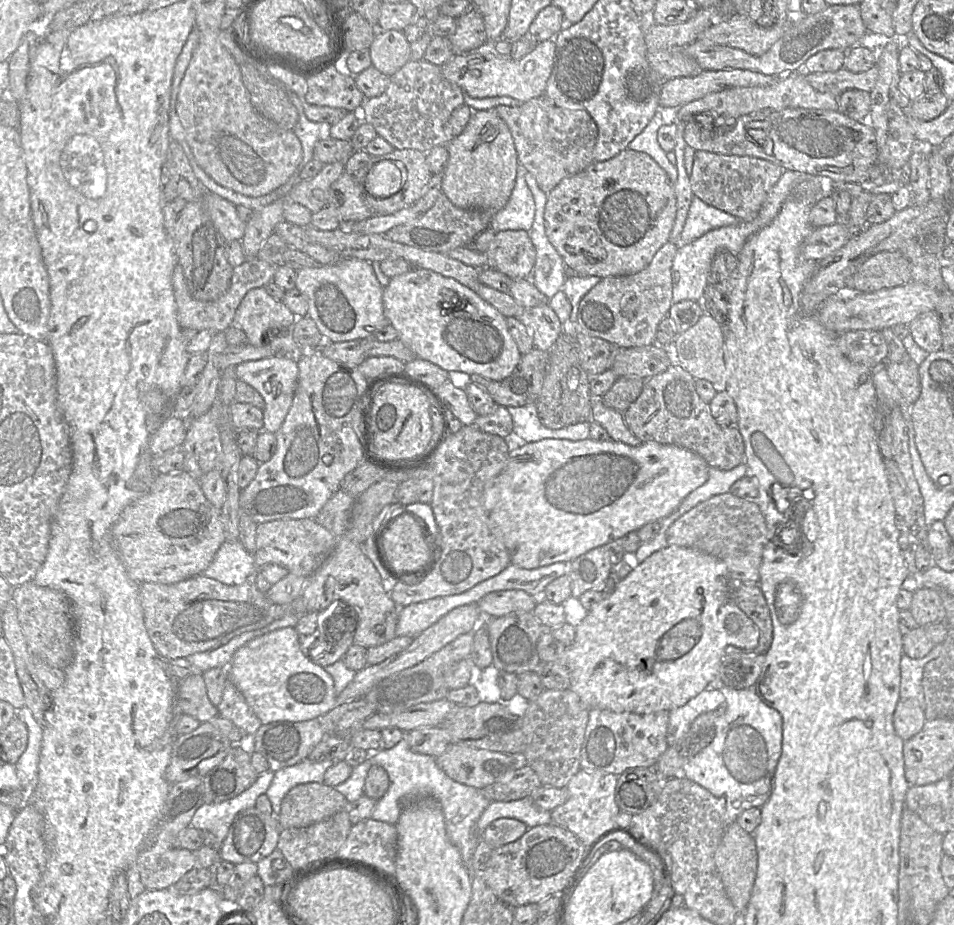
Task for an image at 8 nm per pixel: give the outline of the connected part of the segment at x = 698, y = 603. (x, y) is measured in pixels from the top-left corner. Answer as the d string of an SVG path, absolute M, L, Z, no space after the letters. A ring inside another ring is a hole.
M670 546L654 552L636 566L625 578L618 580L612 593L588 611L586 617L576 627L575 640L565 649L564 664L570 673L569 689L575 692L590 710L592 708L613 712L649 714L662 710L670 711L685 705L690 699L706 689L707 685L719 676L724 649L733 645L741 649L753 649L759 640L757 625L731 600L734 581L731 580L726 564L709 554L698 550Z

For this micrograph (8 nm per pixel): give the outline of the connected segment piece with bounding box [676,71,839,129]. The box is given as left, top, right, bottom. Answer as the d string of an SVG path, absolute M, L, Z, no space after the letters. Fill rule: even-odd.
M793 71L783 76L769 86L754 87L733 87L719 92L710 93L702 98L689 102L676 109L677 122L691 122L695 120L700 128L706 129L697 120L702 112L711 112L713 117L713 128L724 126L728 119L737 119L743 115L756 113L762 110L783 110L787 108L804 108L817 110L839 109L837 98L829 93L823 93L815 90L799 71Z

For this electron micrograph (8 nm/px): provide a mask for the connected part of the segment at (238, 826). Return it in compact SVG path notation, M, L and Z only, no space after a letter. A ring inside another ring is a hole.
M255 807L240 812L220 848L221 860L233 865L258 863L277 849L282 828L278 817Z

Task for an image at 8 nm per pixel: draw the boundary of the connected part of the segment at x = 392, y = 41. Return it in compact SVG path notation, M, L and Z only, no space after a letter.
M376 29L369 53L372 65L391 77L410 61L410 43L402 31Z

